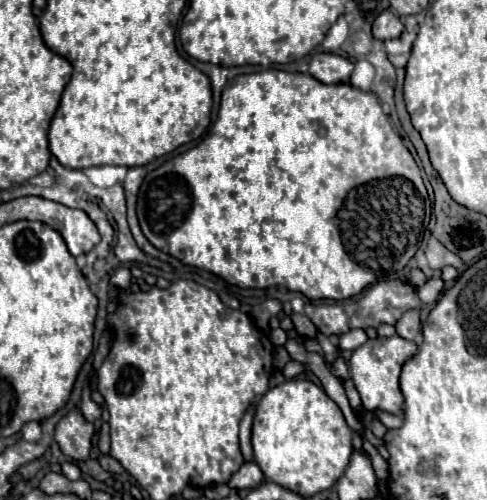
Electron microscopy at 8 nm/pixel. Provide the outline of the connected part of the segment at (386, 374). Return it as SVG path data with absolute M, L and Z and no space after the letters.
M401 336L375 338L359 346L351 356L351 380L361 396L365 410L381 410L389 414L403 414L403 394L399 388L399 374L407 358L415 354L415 342L409 342Z

